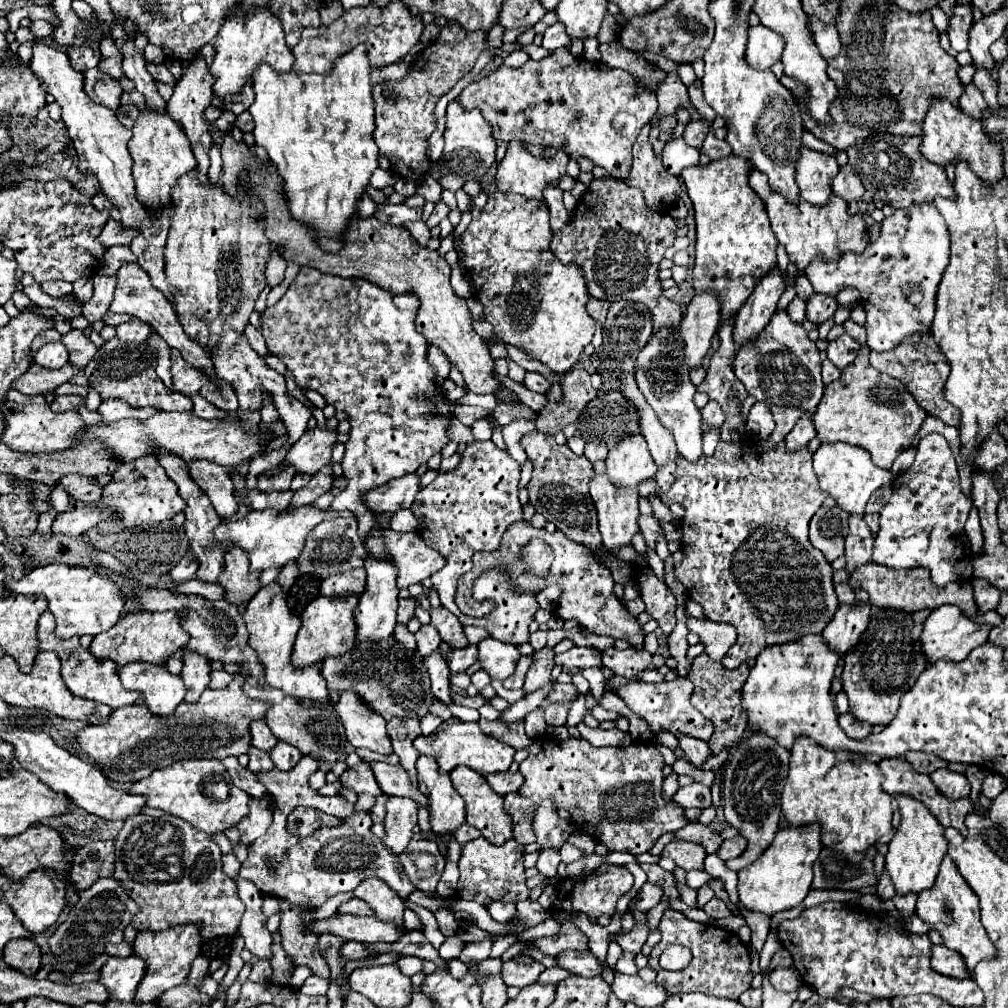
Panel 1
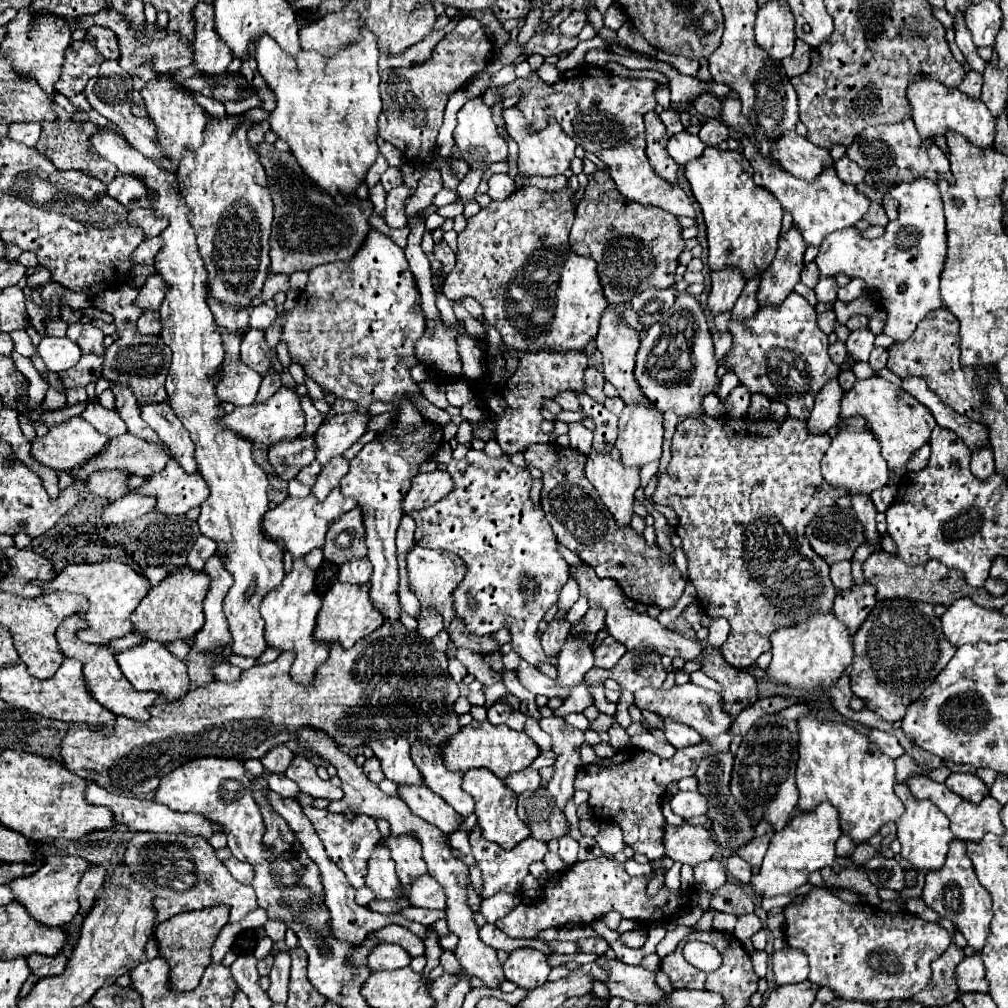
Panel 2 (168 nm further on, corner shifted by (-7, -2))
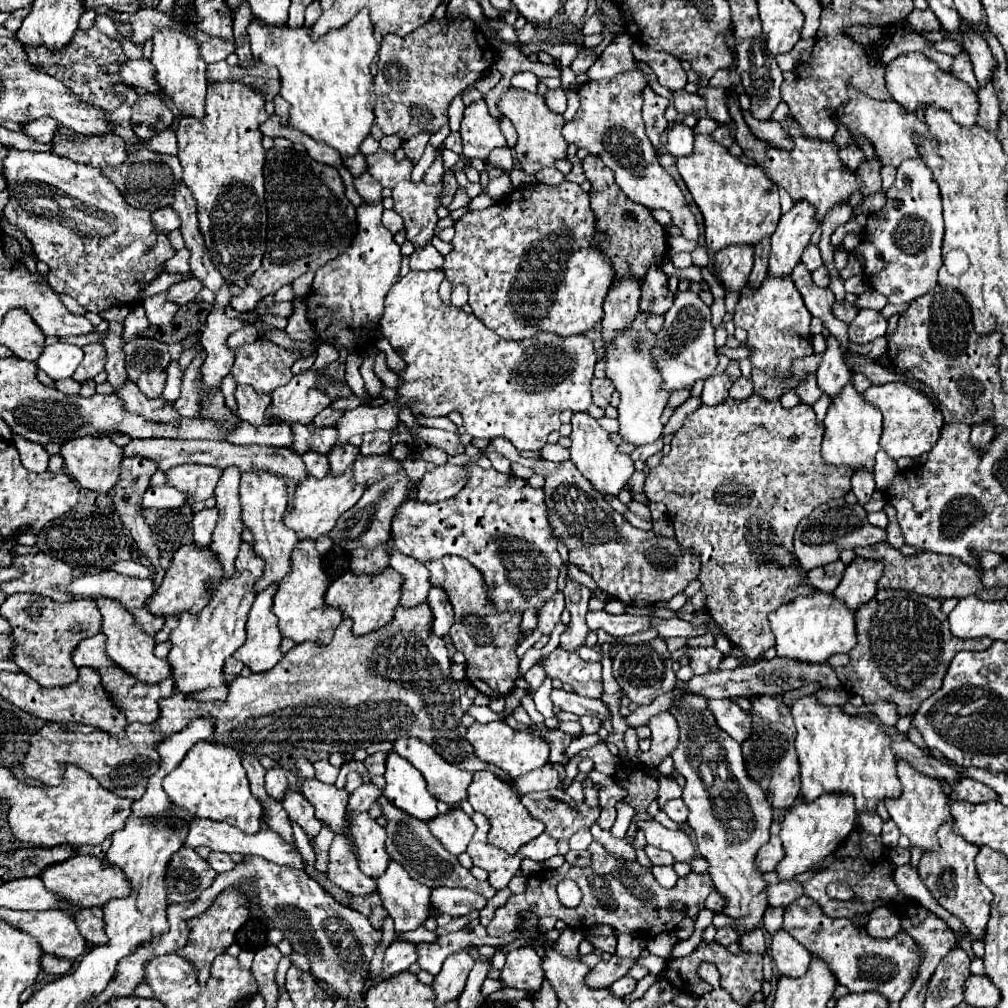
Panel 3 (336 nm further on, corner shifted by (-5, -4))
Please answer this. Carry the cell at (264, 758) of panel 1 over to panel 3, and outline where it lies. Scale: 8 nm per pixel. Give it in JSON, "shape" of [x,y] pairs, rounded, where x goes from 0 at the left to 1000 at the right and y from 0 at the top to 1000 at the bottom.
{"shape":[[[286,782],[284,784],[284,792],[280,792],[280,802],[286,806],[288,813],[298,817],[300,823],[306,827],[306,829],[313,829],[315,823],[317,823],[317,813],[313,812],[312,808],[312,800],[308,800],[308,796],[296,786],[296,784],[290,784]]]}

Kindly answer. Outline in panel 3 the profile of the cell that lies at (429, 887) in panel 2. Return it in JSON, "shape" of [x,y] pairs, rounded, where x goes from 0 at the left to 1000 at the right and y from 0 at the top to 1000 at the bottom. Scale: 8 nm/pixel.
{"shape":[[[429,881],[427,899],[431,905],[446,907],[446,909],[464,909],[470,901],[478,903],[482,893],[466,883],[460,881]]]}

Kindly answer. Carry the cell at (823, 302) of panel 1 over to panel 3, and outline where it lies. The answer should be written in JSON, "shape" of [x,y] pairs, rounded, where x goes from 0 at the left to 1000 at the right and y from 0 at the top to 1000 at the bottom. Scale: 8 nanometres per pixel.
{"shape":[[[813,264],[812,268],[808,268],[808,270],[806,270],[806,278],[808,278],[810,284],[821,286],[821,284],[823,284],[823,272],[821,272],[819,264]]]}

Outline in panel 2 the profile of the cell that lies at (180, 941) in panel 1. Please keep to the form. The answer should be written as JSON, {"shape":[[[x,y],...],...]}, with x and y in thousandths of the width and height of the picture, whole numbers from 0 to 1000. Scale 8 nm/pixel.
{"shape":[[[218,897],[210,901],[200,901],[194,905],[183,905],[179,909],[171,909],[171,913],[165,913],[157,917],[155,921],[155,931],[159,938],[159,948],[167,952],[169,956],[169,978],[177,984],[183,982],[192,982],[194,976],[198,976],[202,962],[210,954],[210,937],[216,929],[216,925],[222,921],[226,915],[228,901]]]}

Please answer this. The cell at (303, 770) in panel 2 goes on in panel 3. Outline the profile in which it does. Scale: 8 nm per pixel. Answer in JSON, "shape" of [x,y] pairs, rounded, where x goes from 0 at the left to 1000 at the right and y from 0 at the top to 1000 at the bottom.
{"shape":[[[304,772],[298,784],[312,800],[315,813],[321,813],[331,825],[343,823],[343,815],[341,815],[343,798],[345,798],[343,784],[337,784],[331,778],[321,778],[313,772]]]}

